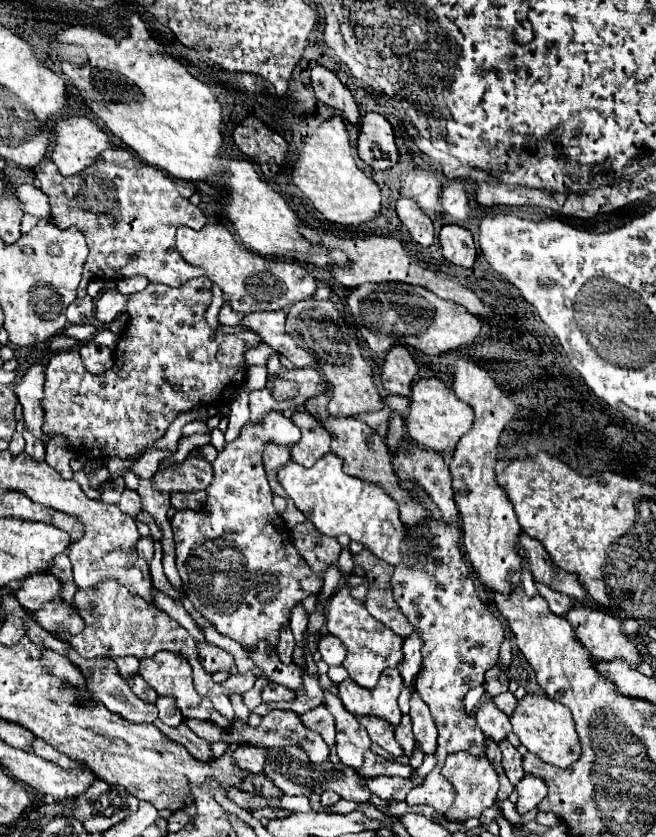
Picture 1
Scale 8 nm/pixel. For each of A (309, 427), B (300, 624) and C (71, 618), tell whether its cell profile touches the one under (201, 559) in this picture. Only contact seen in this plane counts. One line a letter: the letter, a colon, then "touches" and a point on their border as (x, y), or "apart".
A: touches (299, 431)
B: touches (291, 611)
C: apart

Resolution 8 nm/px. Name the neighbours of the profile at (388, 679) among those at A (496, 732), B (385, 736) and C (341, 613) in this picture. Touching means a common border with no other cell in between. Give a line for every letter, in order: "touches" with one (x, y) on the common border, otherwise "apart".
A: apart
B: touches (378, 718)
C: touches (377, 680)

